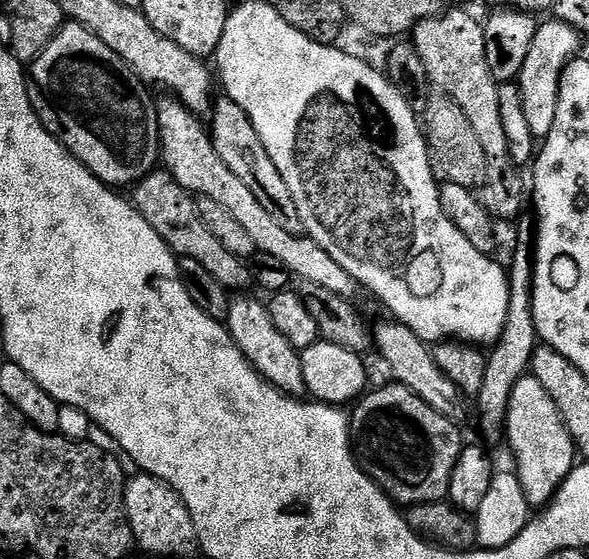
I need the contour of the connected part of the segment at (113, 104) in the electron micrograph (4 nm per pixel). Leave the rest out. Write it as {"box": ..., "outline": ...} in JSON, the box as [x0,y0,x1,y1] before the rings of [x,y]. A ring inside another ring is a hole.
{"box":[27,22,161,189],"outline":[[[64,22],[63,28],[53,37],[53,41],[49,41],[47,48],[38,55],[34,63],[30,64],[29,74],[27,75],[27,92],[31,98],[33,109],[41,121],[41,125],[58,143],[63,144],[63,148],[74,159],[81,161],[81,165],[85,165],[85,169],[89,169],[89,173],[93,173],[100,181],[107,184],[108,187],[123,189],[119,187],[128,186],[127,188],[130,188],[132,185],[140,183],[146,175],[151,174],[152,171],[160,166],[161,156],[159,154],[157,107],[153,99],[151,103],[152,92],[131,72],[131,67],[125,65],[125,61],[121,61],[121,57],[117,57],[117,53],[113,53],[113,49],[109,49],[109,45],[105,45],[105,41],[101,41],[101,37],[89,33],[89,29],[85,29],[80,23]]]}

